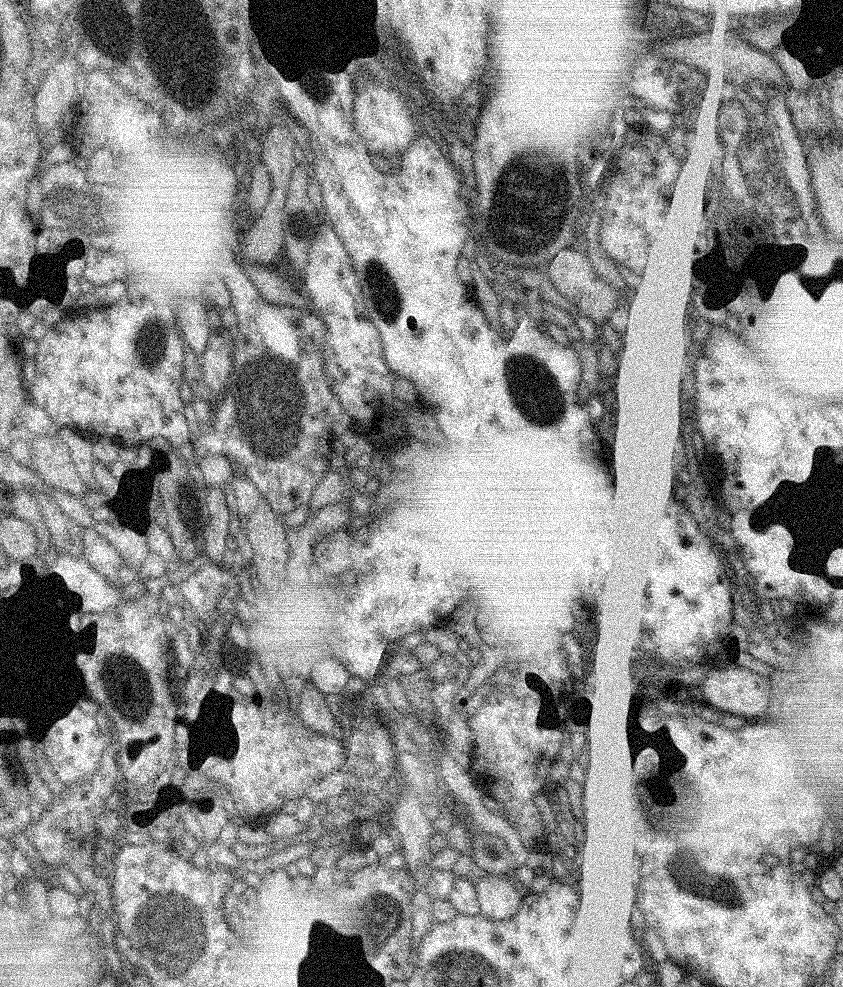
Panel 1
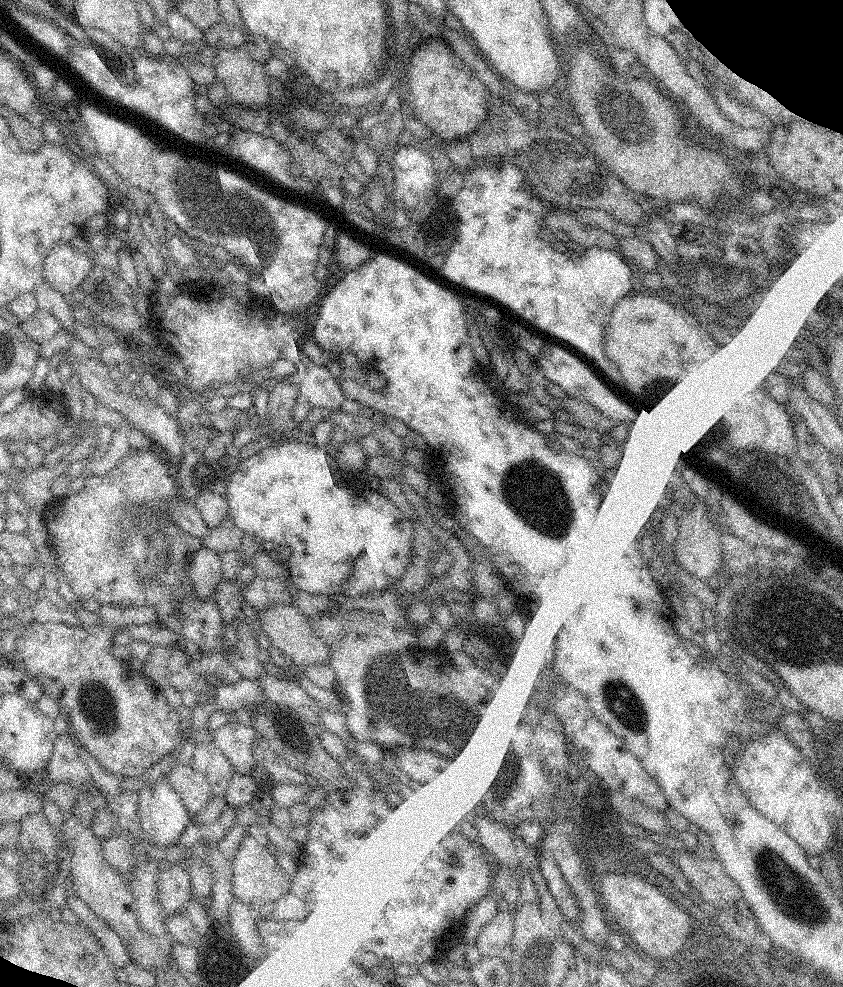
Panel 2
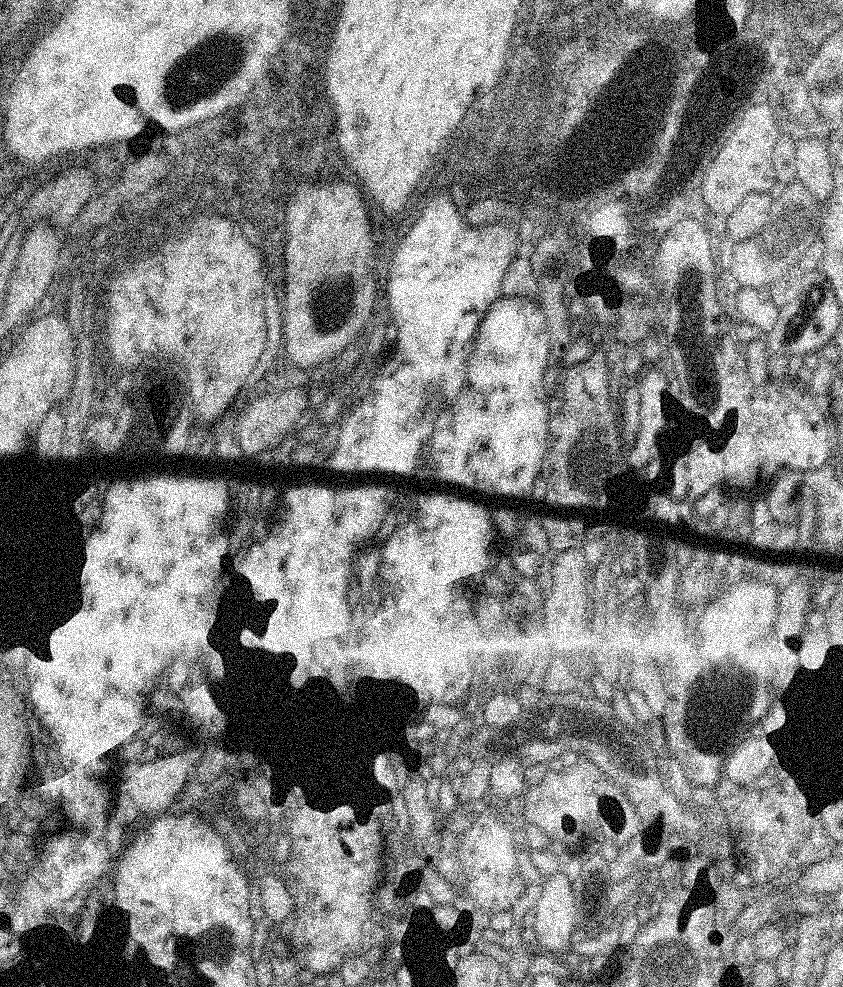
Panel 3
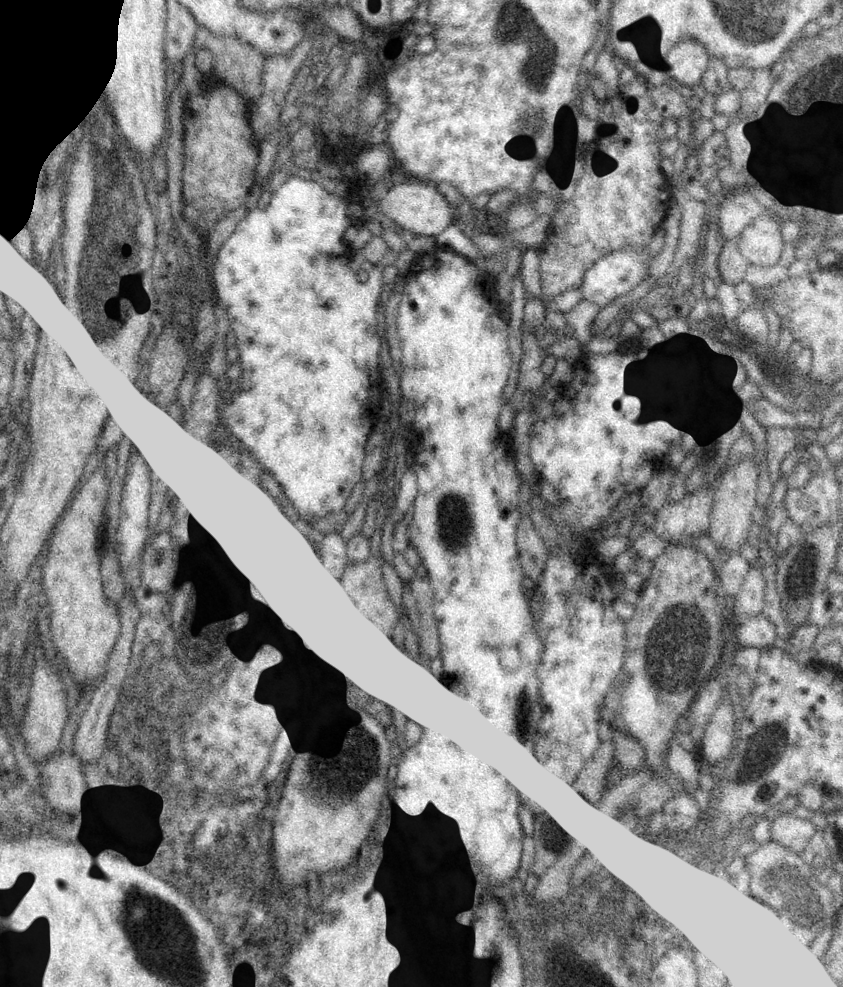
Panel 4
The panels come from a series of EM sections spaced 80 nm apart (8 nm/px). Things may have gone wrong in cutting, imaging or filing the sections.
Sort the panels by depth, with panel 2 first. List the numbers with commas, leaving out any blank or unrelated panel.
2, 1, 4, 3

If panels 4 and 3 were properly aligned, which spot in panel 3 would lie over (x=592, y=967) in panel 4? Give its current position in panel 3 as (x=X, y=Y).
(x=629, y=162)

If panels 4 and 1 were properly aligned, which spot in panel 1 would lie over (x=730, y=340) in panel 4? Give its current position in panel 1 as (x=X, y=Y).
(x=335, y=703)

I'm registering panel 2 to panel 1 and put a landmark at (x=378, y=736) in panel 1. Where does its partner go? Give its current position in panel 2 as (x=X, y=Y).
(x=143, y=441)

